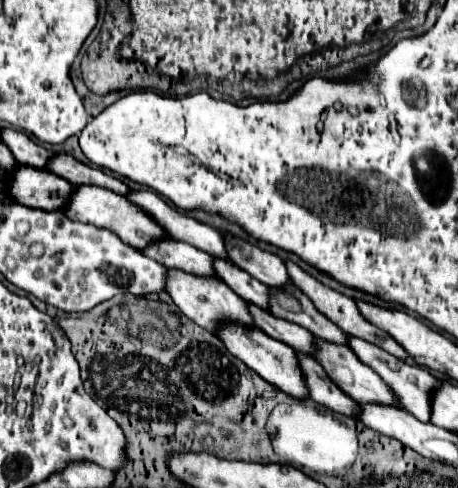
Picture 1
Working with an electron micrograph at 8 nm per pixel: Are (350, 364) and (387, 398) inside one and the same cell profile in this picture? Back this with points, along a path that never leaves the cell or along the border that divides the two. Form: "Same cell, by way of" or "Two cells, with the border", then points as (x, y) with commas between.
Same cell, by way of (367, 385)

